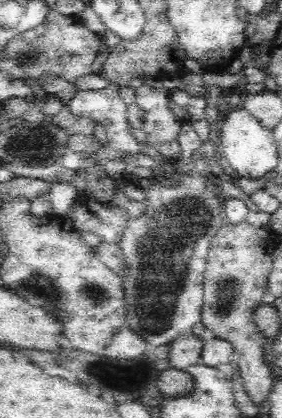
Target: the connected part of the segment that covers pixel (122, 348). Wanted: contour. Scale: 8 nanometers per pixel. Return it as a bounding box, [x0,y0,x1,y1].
[103,326,146,359]

